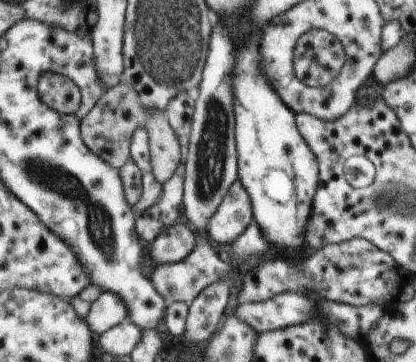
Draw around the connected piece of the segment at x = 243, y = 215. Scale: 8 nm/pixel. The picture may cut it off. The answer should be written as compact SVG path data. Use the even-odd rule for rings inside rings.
M239 180L225 195L221 207L208 220L206 234L218 244L231 244L246 232L254 220L250 197Z

